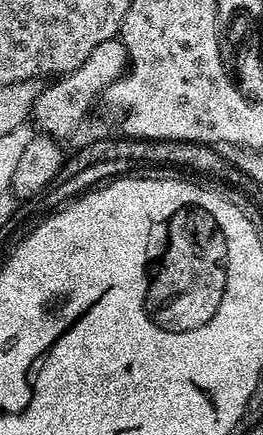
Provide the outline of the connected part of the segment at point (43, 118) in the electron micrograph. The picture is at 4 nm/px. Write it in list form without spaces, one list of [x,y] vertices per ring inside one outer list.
[[[115,38],[108,42],[100,42],[88,58],[76,70],[67,72],[64,76],[59,76],[53,82],[47,83],[42,89],[41,95],[34,103],[32,120],[35,125],[45,135],[55,138],[70,136],[86,120],[86,115],[90,112],[90,107],[94,104],[94,99],[101,97],[112,82],[119,80],[128,71],[128,61],[126,59],[126,48],[121,39]]]

